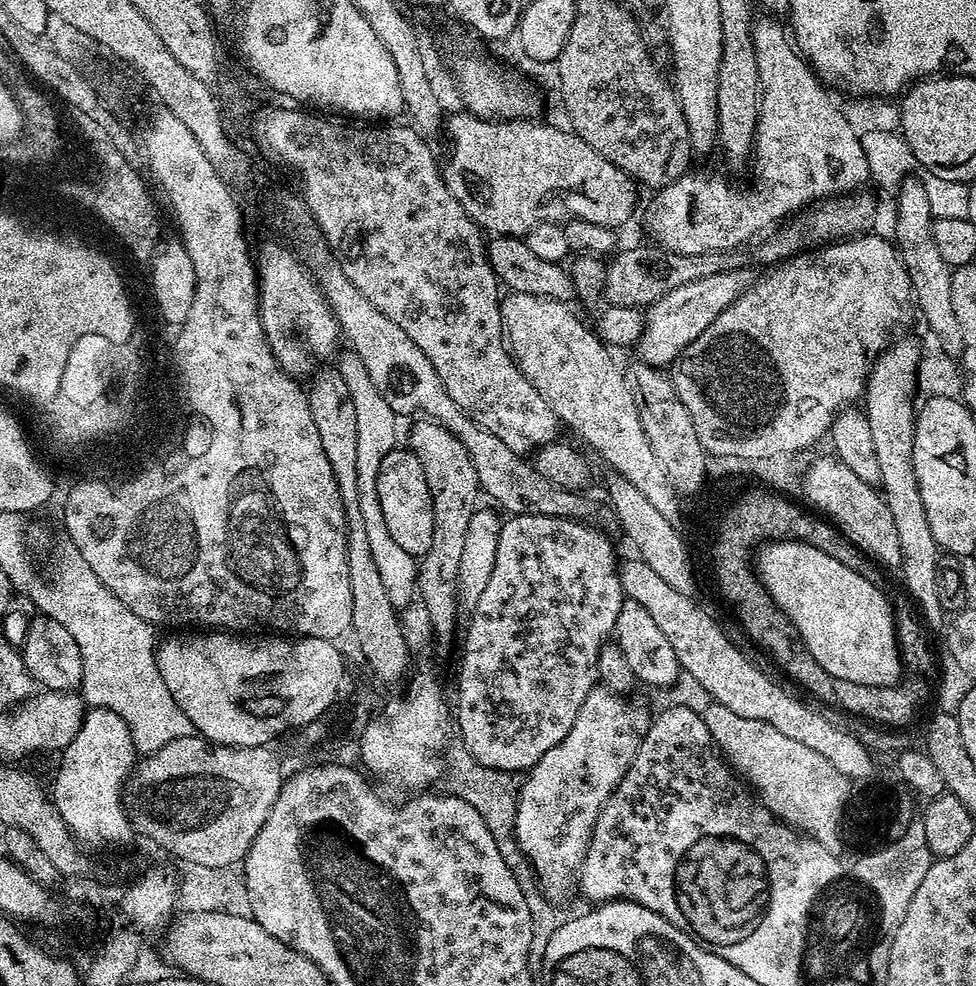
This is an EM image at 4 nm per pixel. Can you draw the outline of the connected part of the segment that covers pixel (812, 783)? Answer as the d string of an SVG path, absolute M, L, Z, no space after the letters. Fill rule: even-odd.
M715 702L709 705L702 712L706 730L710 730L713 745L729 769L741 781L751 785L754 791L762 794L762 799L768 800L777 814L788 816L788 820L792 820L792 824L800 824L800 828L808 828L812 836L824 840L827 849L837 848L840 845L840 804L844 804L846 799L844 780L840 780L840 776L836 776L836 772L820 760L820 754L815 750L792 744L792 738L786 738L786 734L774 730L774 726L754 718L742 718L742 714L734 714L730 706Z

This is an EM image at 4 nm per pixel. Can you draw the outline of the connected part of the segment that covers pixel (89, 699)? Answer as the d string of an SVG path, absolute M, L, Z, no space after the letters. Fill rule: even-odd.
M138 614L132 616L56 616L54 622L62 622L62 626L66 626L66 630L70 630L74 642L78 642L78 650L82 654L82 662L84 663L84 673L80 679L79 695L83 696L84 703L89 709L93 708L109 708L114 710L114 714L118 714L126 722L126 726L132 735L132 744L135 745L137 753L151 754L157 752L162 746L166 746L166 742L174 742L174 738L186 738L193 735L194 729L190 718L186 718L186 714L182 714L182 710L178 706L178 702L174 702L174 694L170 694L170 690L166 690L166 682L162 680L162 674L156 665L156 649L158 647L157 629L148 621L138 618Z

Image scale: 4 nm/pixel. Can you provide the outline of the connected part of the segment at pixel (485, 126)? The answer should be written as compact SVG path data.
M467 110L457 111L455 114L449 115L446 120L446 136L448 132L448 136L452 139L452 145L449 146L448 152L448 161L443 161L442 164L442 175L444 181L446 182L446 186L450 190L450 194L454 194L454 198L458 198L458 202L462 206L462 210L466 210L466 214L475 222L477 228L483 230L485 233L491 234L493 237L498 236L510 236L510 237L519 237L524 238L527 237L529 230L535 226L535 224L547 224L549 222L567 222L570 220L581 220L582 222L594 222L598 226L606 226L607 228L611 228L613 230L619 229L619 224L624 224L628 219L632 216L632 211L636 208L636 191L638 191L638 185L635 180L632 179L631 176L628 176L622 169L619 168L614 162L610 162L606 158L602 158L602 154L598 154L598 150L594 150L594 146L590 146L586 142L582 142L582 138L578 138L576 133L571 130L565 130L563 132L560 128L551 128L548 124L536 124L540 122L533 122L531 119L514 119L514 120L497 120L497 119L484 119L482 117L473 116Z

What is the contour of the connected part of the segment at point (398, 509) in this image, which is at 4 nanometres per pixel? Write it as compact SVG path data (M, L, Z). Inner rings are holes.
M394 447L382 458L382 466L378 466L378 502L382 502L382 515L394 542L406 554L424 556L434 538L434 510L430 486L426 486L426 474L422 474L422 462L407 447Z

